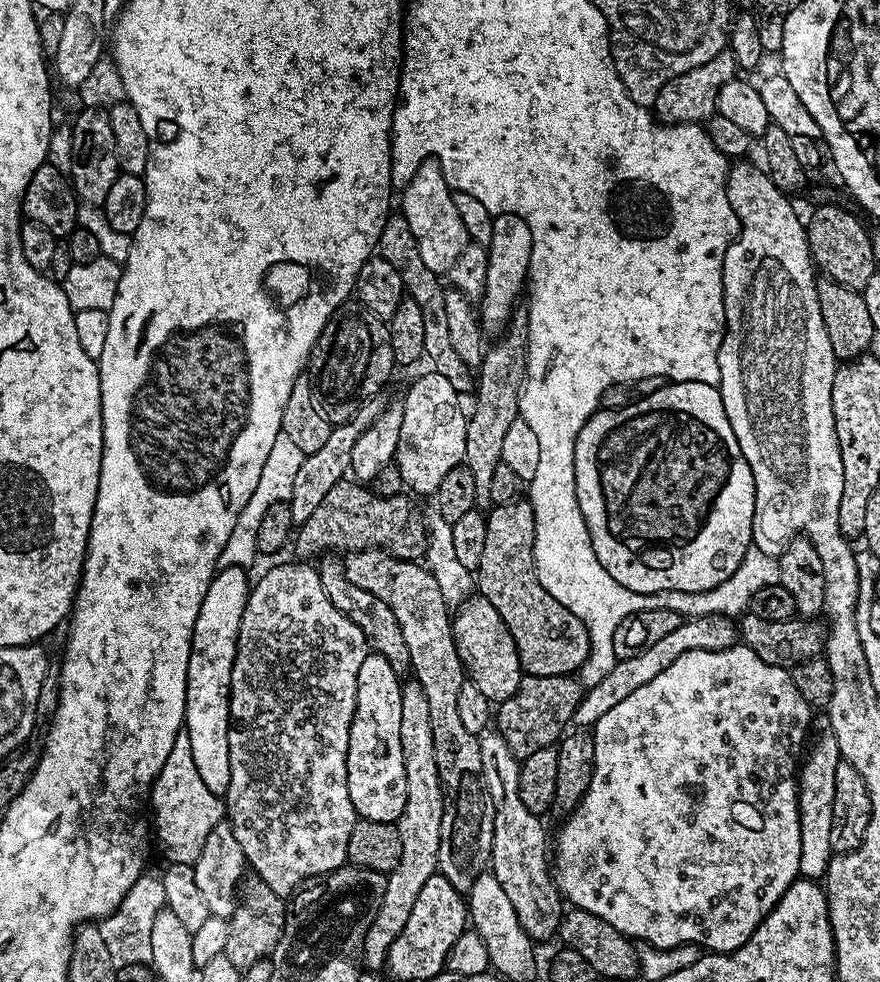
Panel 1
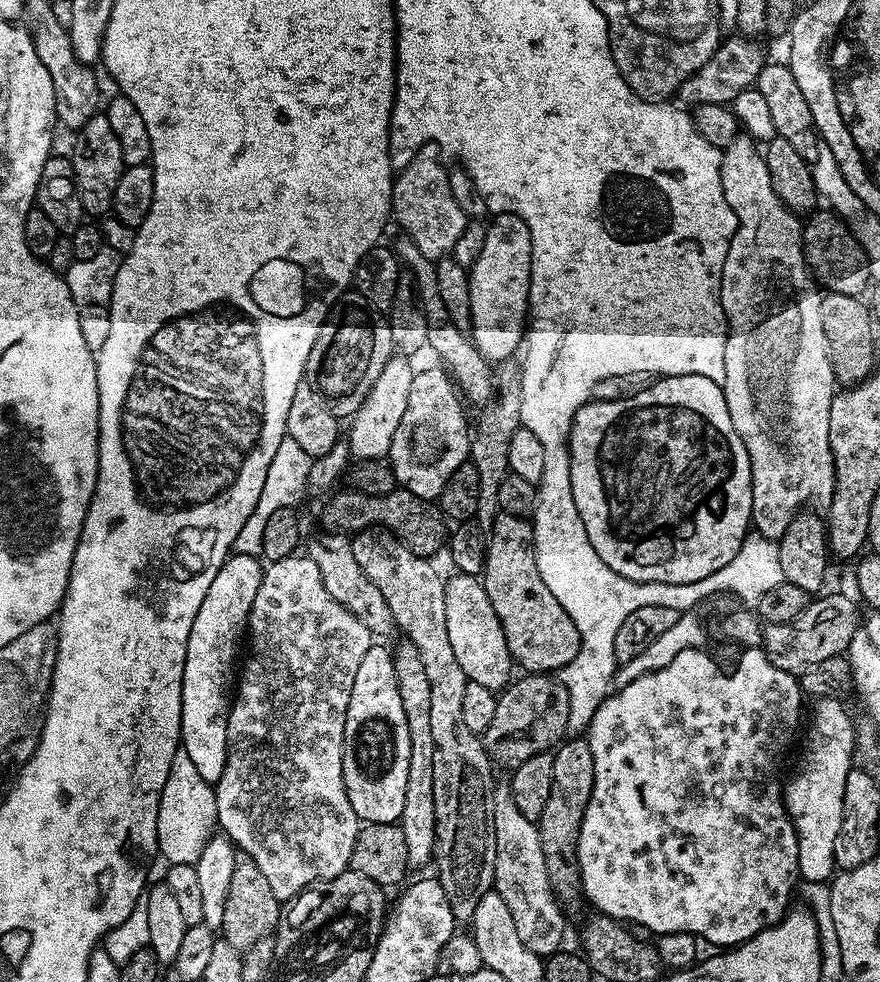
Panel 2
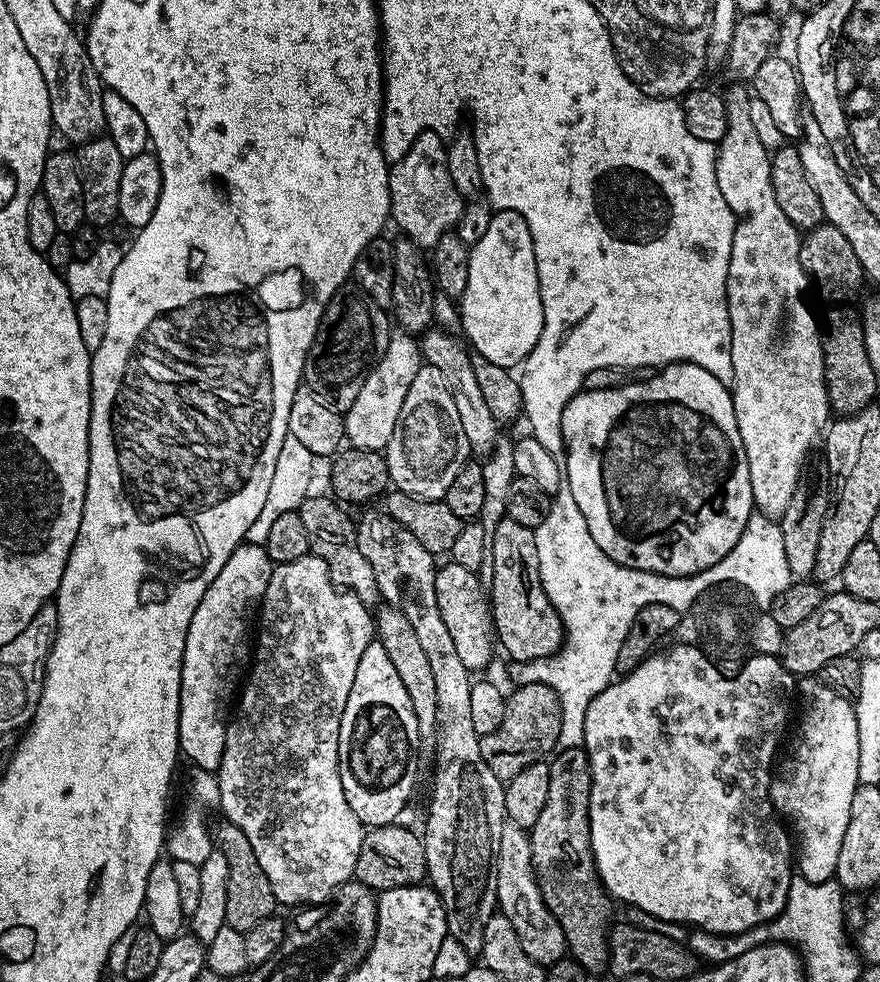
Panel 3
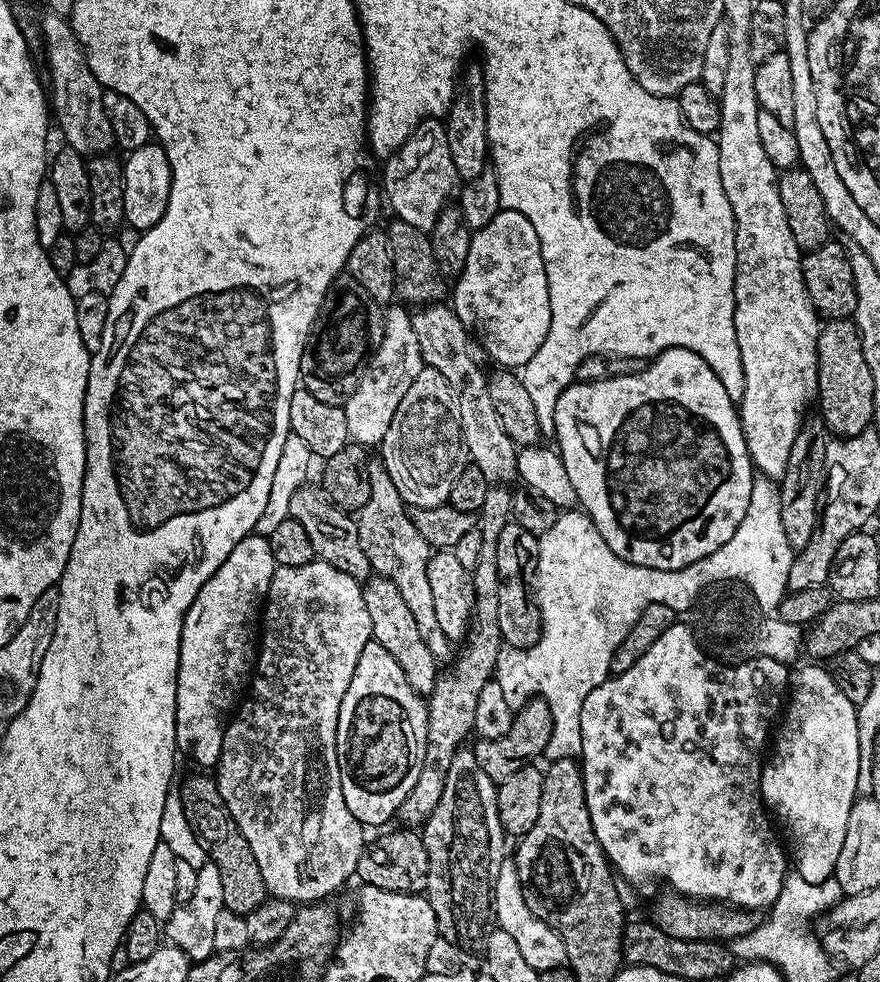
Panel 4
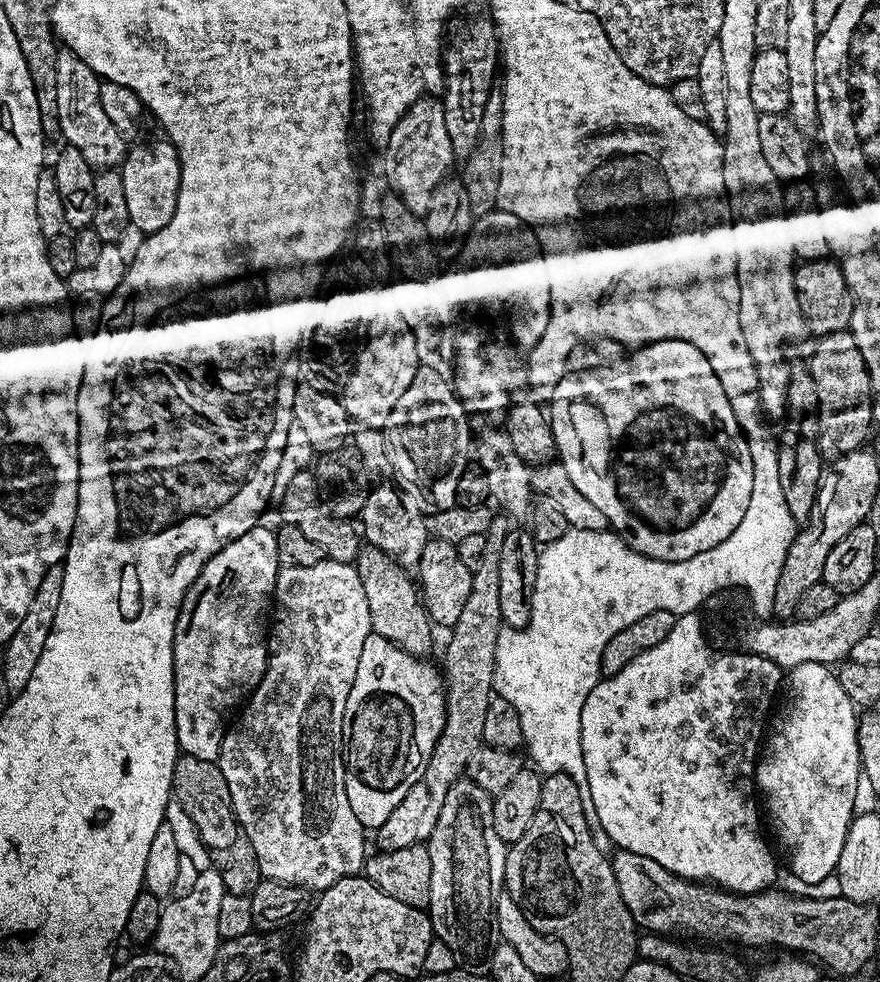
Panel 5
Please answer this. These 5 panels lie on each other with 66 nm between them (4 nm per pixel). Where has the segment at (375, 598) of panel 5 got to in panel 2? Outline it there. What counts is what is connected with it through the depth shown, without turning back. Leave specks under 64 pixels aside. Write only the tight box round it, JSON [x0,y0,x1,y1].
[392,642,436,869]

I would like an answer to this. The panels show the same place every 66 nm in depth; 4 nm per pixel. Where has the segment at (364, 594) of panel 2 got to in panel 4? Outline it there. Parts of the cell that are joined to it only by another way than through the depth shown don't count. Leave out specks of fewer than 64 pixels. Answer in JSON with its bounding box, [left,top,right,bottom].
[289,486,372,582]

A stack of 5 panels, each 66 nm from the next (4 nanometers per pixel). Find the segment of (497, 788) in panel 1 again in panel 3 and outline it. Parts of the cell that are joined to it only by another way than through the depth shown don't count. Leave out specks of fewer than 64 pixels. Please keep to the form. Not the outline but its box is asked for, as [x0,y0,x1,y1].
[496,822,568,966]

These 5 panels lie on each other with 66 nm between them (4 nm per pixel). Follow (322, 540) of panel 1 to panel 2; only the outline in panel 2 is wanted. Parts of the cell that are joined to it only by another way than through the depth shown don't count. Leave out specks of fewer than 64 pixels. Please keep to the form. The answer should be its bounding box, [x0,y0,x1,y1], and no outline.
[328,487,450,557]

